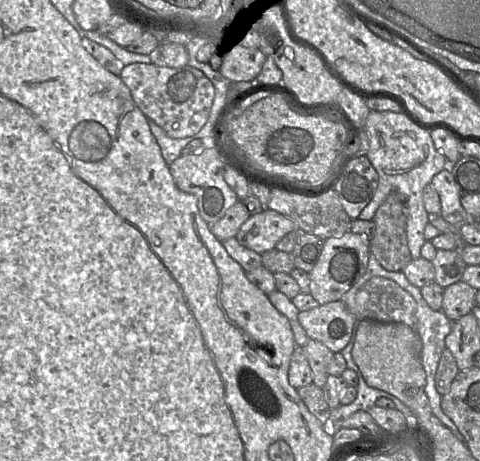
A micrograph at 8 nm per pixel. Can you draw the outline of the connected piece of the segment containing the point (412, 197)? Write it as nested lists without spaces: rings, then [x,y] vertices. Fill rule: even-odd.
[[[370,111],[363,130],[369,138],[367,158],[378,173],[375,194],[361,211],[358,219],[373,220],[379,206],[392,192],[400,194],[403,211],[407,218],[406,235],[412,260],[421,258],[421,247],[426,242],[424,229],[429,223],[423,202],[423,189],[432,178],[448,166],[445,156],[438,151],[431,134],[412,123],[405,115],[391,111]]]

